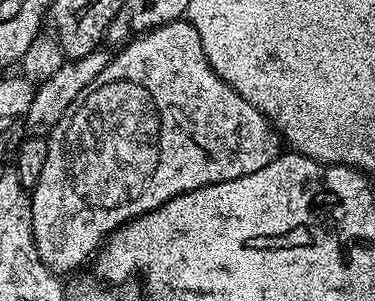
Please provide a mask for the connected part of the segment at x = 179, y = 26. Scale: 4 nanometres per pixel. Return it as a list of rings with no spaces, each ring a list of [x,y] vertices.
[[[177,20],[169,22],[166,26],[158,26],[154,30],[133,37],[121,50],[124,51],[117,58],[115,55],[108,66],[102,68],[102,72],[98,72],[93,82],[77,96],[71,110],[63,114],[56,121],[55,126],[51,127],[52,138],[47,139],[48,151],[45,166],[42,168],[39,182],[30,194],[32,245],[41,260],[57,276],[63,276],[71,270],[78,269],[88,257],[91,259],[99,251],[108,235],[130,219],[139,218],[141,214],[149,214],[152,210],[157,210],[159,206],[169,202],[174,196],[185,194],[194,188],[250,176],[250,172],[258,172],[258,168],[266,168],[266,164],[279,158],[282,153],[281,147],[276,147],[277,139],[274,137],[273,127],[264,114],[258,112],[258,108],[254,108],[246,100],[242,100],[242,96],[238,96],[235,88],[226,85],[212,70],[212,66],[206,60],[206,52],[202,48],[202,40],[191,22]]]

